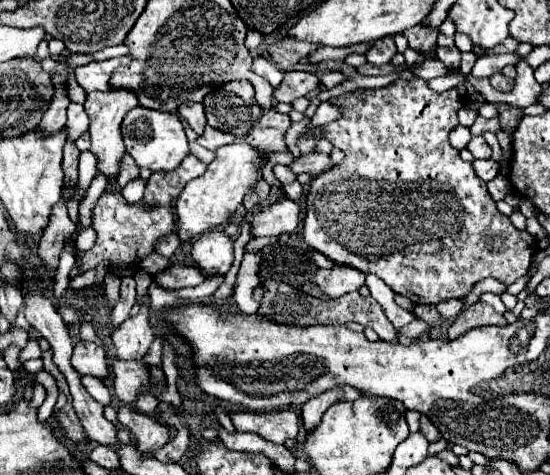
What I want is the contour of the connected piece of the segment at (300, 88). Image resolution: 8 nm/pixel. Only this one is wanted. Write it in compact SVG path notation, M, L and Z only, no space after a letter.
M293 70L293 72L287 72L283 82L279 84L279 88L275 88L273 98L275 98L275 102L289 102L291 104L293 100L297 100L317 88L319 88L319 80L315 74Z

